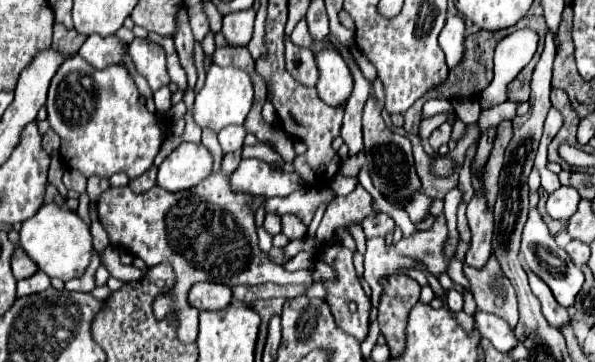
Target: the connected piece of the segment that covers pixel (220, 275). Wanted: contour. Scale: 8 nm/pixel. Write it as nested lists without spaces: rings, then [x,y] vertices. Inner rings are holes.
[[[247,158],[241,160],[239,168],[231,174],[231,186],[229,176],[223,176],[221,172],[211,174],[197,186],[181,192],[167,192],[155,186],[149,192],[135,194],[129,186],[111,186],[99,196],[97,212],[99,220],[109,230],[113,246],[123,248],[129,254],[141,258],[149,268],[161,262],[171,262],[177,274],[177,284],[171,296],[163,294],[155,300],[155,316],[163,318],[171,310],[177,310],[179,340],[183,340],[183,344],[191,344],[197,338],[199,312],[189,306],[187,294],[189,288],[199,280],[215,280],[227,286],[261,282],[313,284],[309,270],[287,272],[285,268],[275,264],[269,254],[259,250],[253,212],[253,194],[273,198],[287,196],[301,188],[303,184],[297,174],[275,172],[267,162]],[[231,188],[235,188],[235,192]]]

